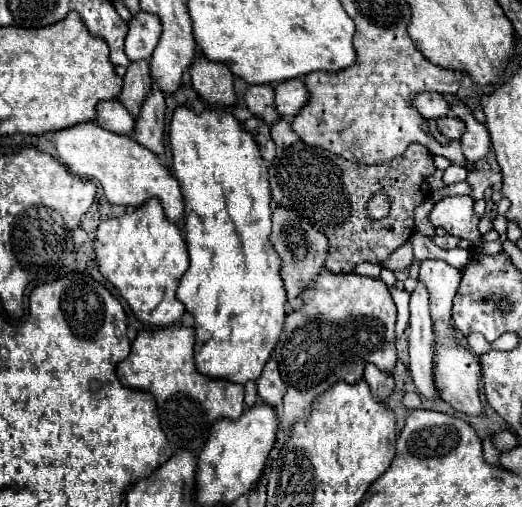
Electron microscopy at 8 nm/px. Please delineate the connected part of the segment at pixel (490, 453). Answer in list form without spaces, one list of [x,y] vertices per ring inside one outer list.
[[[488,434],[484,438],[484,458],[488,464],[498,464],[498,458],[500,458],[500,452],[496,448],[492,448],[492,434]]]

